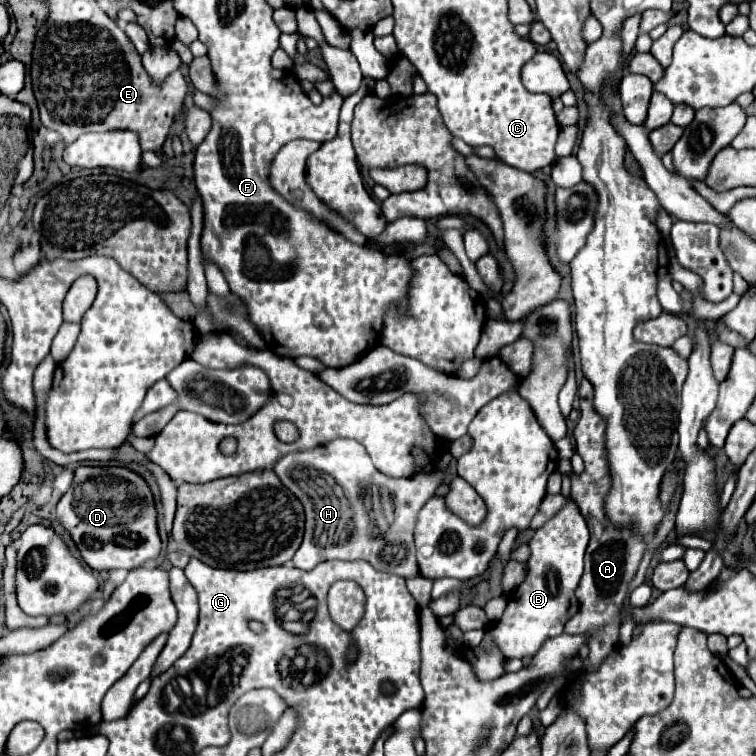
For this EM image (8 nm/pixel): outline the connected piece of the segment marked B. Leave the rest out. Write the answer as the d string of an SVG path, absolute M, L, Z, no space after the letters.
M573 503L565 505L551 521L539 527L529 541L531 557L527 561L527 577L511 595L503 617L497 621L493 637L505 657L531 659L541 645L555 635L561 635L565 623L577 613L575 589L583 575L583 555L589 543L585 519Z

